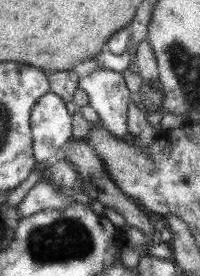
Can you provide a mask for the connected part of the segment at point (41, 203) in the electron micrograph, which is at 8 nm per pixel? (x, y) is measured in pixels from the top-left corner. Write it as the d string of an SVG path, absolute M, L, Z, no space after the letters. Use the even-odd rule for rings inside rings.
M41 179L16 207L18 215L23 218L45 209L65 209L75 202L77 201L65 197L62 191L57 191L48 181Z

